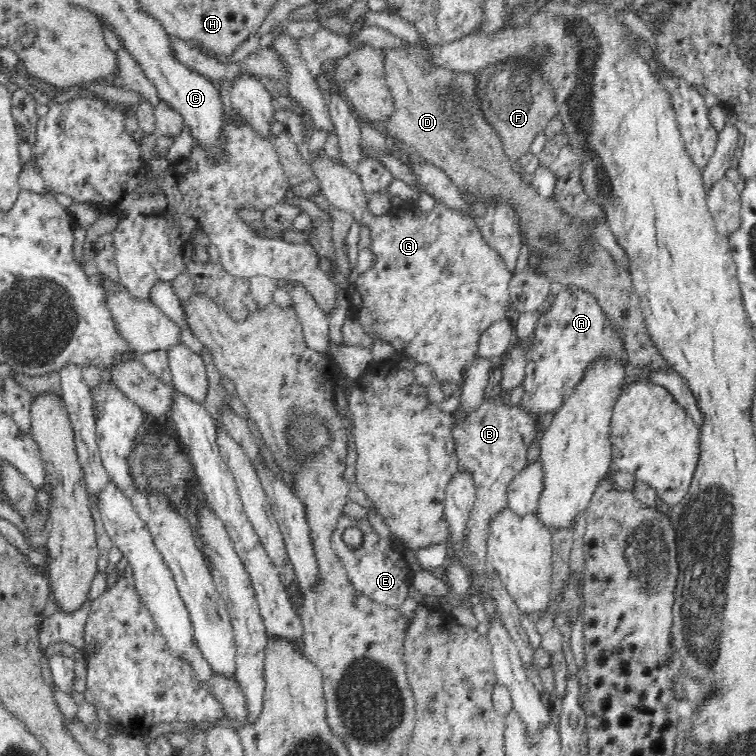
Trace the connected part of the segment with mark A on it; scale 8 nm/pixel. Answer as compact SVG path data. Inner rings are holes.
M569 287L556 295L552 306L542 311L534 333L527 349L525 378L522 382L524 393L520 403L534 416L534 420L546 412L555 413L582 382L587 368L596 359L606 356L629 364L621 333L613 328L594 295L578 287Z

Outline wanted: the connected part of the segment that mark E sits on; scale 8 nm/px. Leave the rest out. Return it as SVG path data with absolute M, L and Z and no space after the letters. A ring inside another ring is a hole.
M342 514L338 520L336 529L332 532L331 545L336 555L340 557L350 583L354 585L354 588L360 594L368 597L371 601L376 602L376 604L380 603L386 608L393 609L398 608L406 600L408 587L411 585L410 568L406 566L406 562L402 560L400 552L398 552L398 549L395 549L393 543L382 538L369 524L363 526L358 521L356 522L352 518ZM352 526L364 527L364 544L356 549L346 547L344 539L342 539L344 529Z

